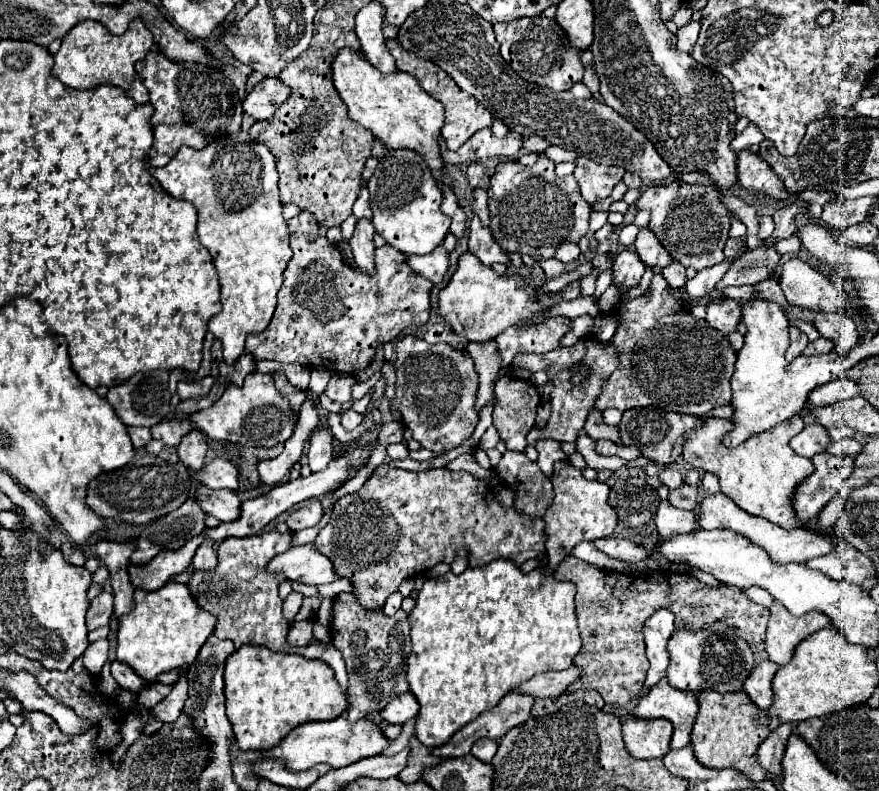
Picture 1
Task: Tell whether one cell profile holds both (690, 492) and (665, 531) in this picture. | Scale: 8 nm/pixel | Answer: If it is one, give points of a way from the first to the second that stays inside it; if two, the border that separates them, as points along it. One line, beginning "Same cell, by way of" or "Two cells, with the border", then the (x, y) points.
Two cells, with the border (668, 499), (670, 500), (670, 503), (672, 503), (672, 505), (674, 505), (674, 507), (677, 507), (678, 509), (693, 511)

